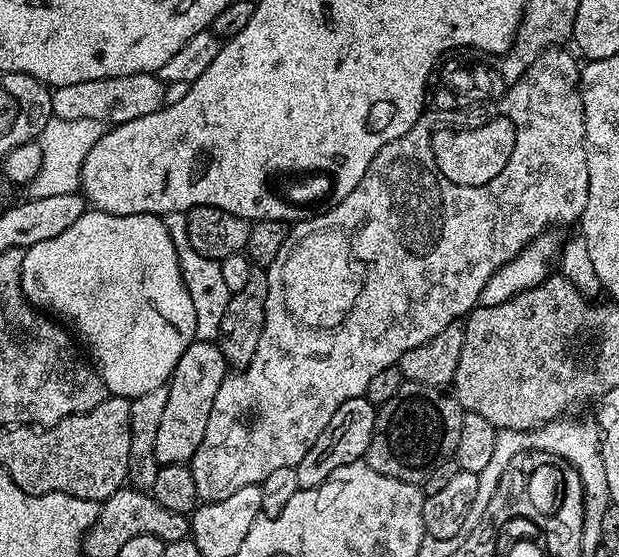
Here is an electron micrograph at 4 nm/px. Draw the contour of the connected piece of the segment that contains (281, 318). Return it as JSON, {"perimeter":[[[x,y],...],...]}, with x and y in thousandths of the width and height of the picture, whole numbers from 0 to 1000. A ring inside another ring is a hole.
{"perimeter":[[[903,83],[887,86],[879,97],[872,97],[872,104],[866,104],[866,111],[859,111],[859,118],[853,118],[853,126],[832,151],[824,153],[817,163],[817,180],[811,180],[811,199],[819,199],[830,223],[837,223],[837,266],[830,266],[830,282],[824,285],[824,294],[817,294],[817,309],[811,309],[811,316],[805,316],[805,323],[792,323],[792,330],[785,330],[785,338],[740,338],[740,330],[729,329],[729,318],[716,314],[711,302],[701,302],[701,280],[695,280],[695,224],[698,219],[675,215],[666,226],[666,233],[659,233],[659,241],[653,241],[646,248],[640,248],[630,257],[630,266],[624,266],[624,273],[617,273],[617,280],[611,280],[611,287],[603,287],[604,302],[595,298],[595,305],[588,309],[591,323],[585,323],[585,338],[578,338],[578,345],[572,345],[572,352],[565,352],[565,359],[559,359],[559,366],[553,366],[553,373],[546,373],[546,381],[525,381],[523,377],[502,386],[499,395],[480,397],[468,409],[465,427],[459,427],[459,442],[452,442],[452,456],[446,456],[446,470],[439,470],[428,483],[430,504],[433,506],[433,535],[430,537],[430,555],[426,557],[426,592],[420,600],[420,621],[414,621],[414,636],[407,643],[407,650],[397,655],[389,664],[373,666],[362,679],[362,686],[355,686],[355,700],[349,700],[349,722],[342,722],[342,743],[336,743],[336,772],[330,772],[330,794],[323,794],[323,808],[317,808],[312,826],[305,837],[310,844],[310,858],[317,858],[317,887],[321,899],[326,901],[355,901],[355,894],[368,894],[368,887],[381,887],[381,880],[388,880],[393,873],[407,873],[409,869],[423,871],[426,858],[433,858],[433,851],[439,851],[439,844],[452,844],[452,837],[465,837],[467,840],[480,840],[485,822],[491,822],[491,815],[498,815],[498,808],[511,794],[511,786],[517,786],[517,779],[530,765],[530,758],[536,758],[536,743],[543,743],[543,736],[549,736],[549,729],[556,729],[556,722],[562,722],[562,715],[575,715],[577,711],[590,711],[595,700],[595,684],[614,664],[633,661],[641,655],[646,641],[659,628],[666,628],[666,621],[679,621],[685,614],[691,614],[691,607],[704,607],[704,600],[711,600],[711,592],[717,592],[717,585],[724,585],[732,575],[746,575],[754,564],[766,558],[769,548],[779,537],[779,522],[788,506],[788,499],[795,499],[795,492],[801,492],[801,485],[808,485],[826,467],[834,463],[851,442],[858,431],[868,431],[871,424],[884,415],[887,402],[921,402],[935,393],[943,377],[943,370],[950,363],[950,284],[947,282],[947,257],[943,215],[940,214],[940,167],[934,162],[934,140],[937,135],[935,110],[927,110],[929,95],[926,92],[913,93],[913,84]]]}

